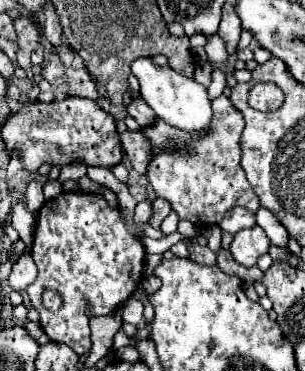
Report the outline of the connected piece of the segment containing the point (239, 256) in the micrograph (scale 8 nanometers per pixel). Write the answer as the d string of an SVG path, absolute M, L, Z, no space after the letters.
M253 226L249 230L241 230L235 234L233 242L231 242L231 254L233 258L243 264L243 266L255 266L257 258L267 254L271 242L267 238L267 234L263 232L263 228Z

